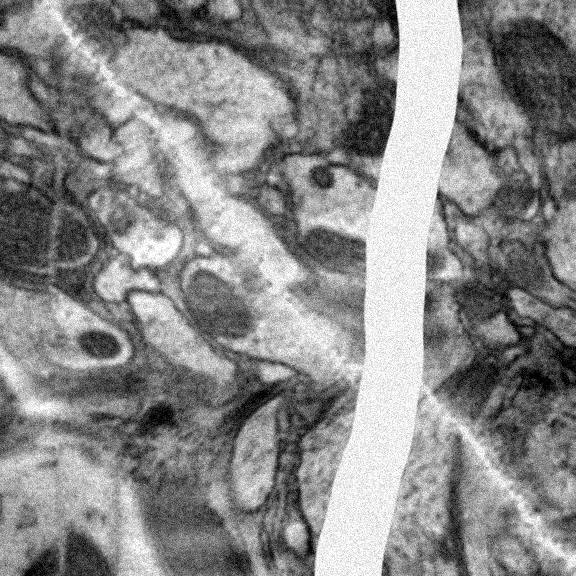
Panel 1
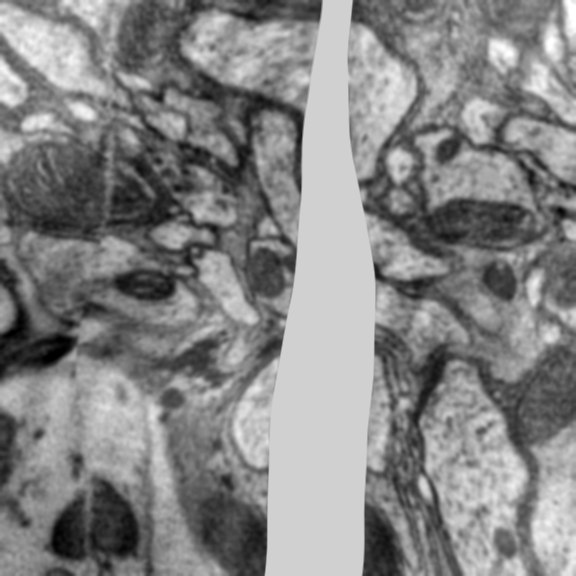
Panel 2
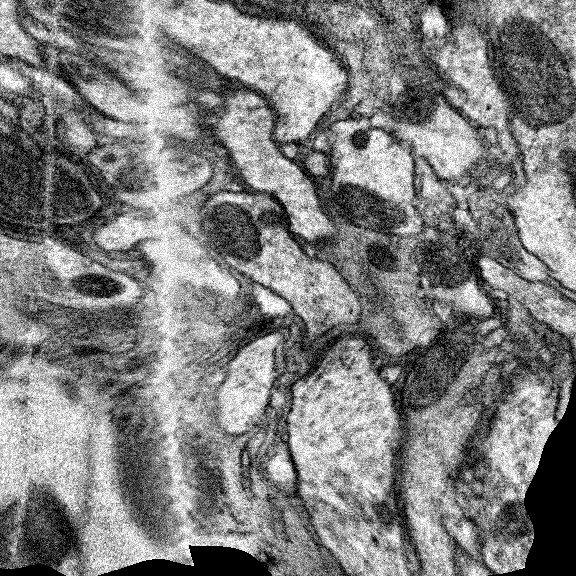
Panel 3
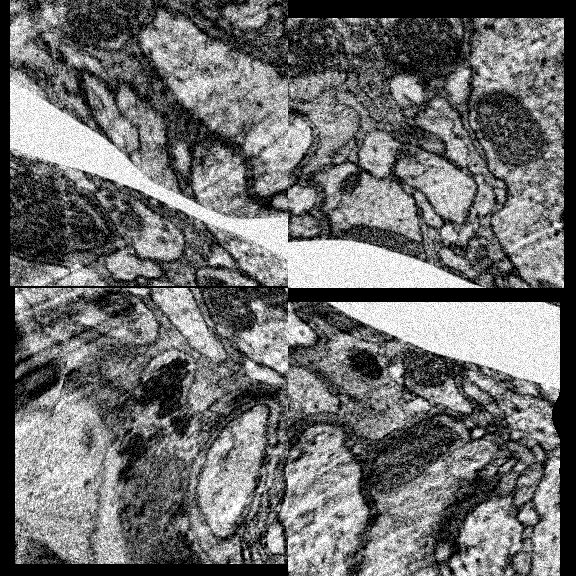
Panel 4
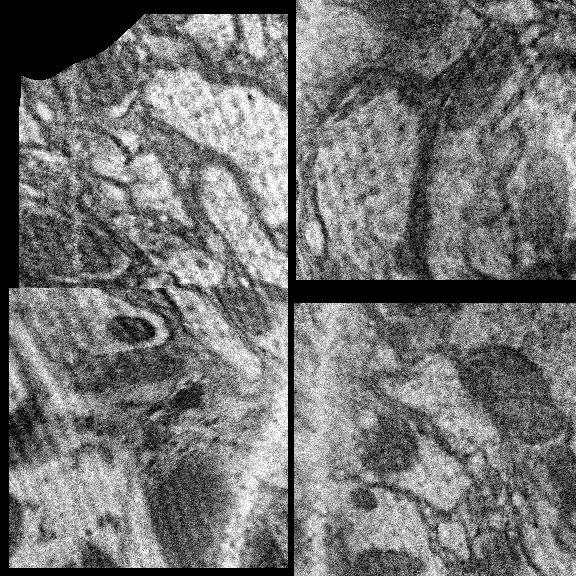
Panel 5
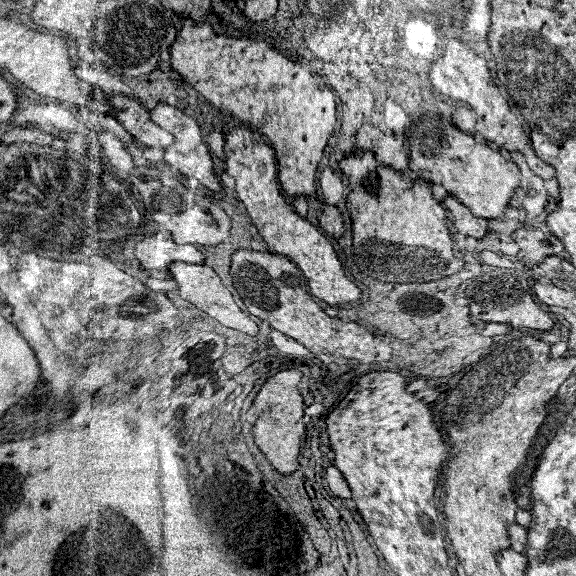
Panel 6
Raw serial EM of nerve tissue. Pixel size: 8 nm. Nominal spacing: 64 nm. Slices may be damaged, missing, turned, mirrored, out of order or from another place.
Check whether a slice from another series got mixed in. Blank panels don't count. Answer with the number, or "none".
none

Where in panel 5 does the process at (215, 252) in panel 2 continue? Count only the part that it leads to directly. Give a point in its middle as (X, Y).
(201, 317)

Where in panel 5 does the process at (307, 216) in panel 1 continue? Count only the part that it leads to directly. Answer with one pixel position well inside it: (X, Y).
(388, 537)

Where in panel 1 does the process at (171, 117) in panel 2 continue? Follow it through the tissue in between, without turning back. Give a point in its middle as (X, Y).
(92, 135)

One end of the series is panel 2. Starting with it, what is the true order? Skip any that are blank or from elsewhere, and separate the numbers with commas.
2, 4, 6, 3, 1, 5

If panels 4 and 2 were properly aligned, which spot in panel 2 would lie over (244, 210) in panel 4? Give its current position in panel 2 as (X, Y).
(288, 187)

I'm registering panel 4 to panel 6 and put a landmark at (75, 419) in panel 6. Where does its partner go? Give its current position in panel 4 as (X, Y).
(41, 404)

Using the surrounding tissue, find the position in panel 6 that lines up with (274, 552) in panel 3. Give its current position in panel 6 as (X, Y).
(348, 574)

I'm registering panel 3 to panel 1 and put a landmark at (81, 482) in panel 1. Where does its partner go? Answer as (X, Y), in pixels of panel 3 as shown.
(49, 427)

